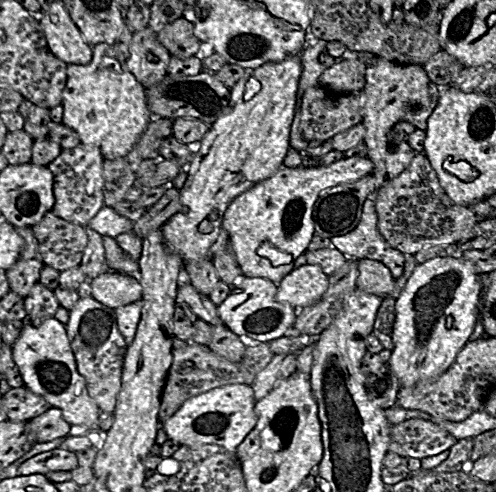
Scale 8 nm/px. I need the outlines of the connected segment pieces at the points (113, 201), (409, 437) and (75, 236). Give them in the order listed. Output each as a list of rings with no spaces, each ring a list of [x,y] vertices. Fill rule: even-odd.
[[[126,158],[103,160],[104,205],[113,208],[125,199],[125,194],[134,185],[136,173]]]
[[[413,418],[392,426],[388,449],[401,457],[421,460],[450,450],[457,441],[444,428],[420,418]]]
[[[47,212],[32,226],[43,264],[59,272],[79,266],[87,245],[85,228]]]

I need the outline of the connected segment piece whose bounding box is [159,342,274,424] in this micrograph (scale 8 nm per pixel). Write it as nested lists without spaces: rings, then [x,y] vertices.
[[[264,342],[246,348],[245,354],[239,362],[230,362],[212,352],[207,346],[196,343],[188,343],[181,349],[173,349],[172,363],[161,394],[160,424],[173,416],[182,404],[191,397],[229,384],[252,385],[257,374],[269,364],[273,357],[274,354],[268,343]]]

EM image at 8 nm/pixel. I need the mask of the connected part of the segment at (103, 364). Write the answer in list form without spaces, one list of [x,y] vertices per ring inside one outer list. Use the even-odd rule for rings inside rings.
[[[92,296],[79,298],[70,310],[66,332],[77,370],[85,379],[89,396],[100,411],[113,413],[121,389],[122,367],[128,347],[118,329],[114,309],[101,304]]]

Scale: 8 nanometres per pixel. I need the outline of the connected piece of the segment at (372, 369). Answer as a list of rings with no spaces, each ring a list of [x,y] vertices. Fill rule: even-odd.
[[[368,350],[361,364],[364,386],[369,397],[383,410],[397,405],[401,383],[389,363],[381,360],[379,353]]]

